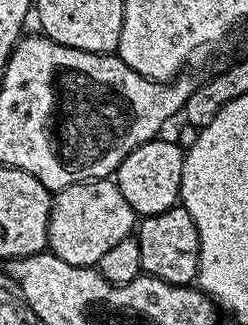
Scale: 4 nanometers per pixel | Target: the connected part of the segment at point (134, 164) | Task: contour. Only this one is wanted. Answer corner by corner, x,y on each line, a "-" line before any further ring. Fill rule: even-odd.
165,139
149,140
143,146
131,150
131,154
123,158
115,173
117,189
123,194
123,198
127,198
127,202
141,218
154,216
174,207
181,194
185,152
179,145

